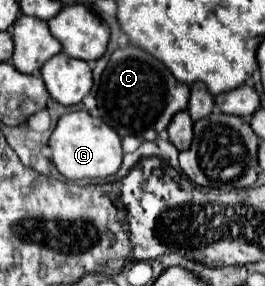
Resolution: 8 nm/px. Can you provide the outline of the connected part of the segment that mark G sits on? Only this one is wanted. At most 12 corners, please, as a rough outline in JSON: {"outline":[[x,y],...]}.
{"outline":[[87,110],[61,116],[51,162],[69,180],[107,178],[119,134]]}

